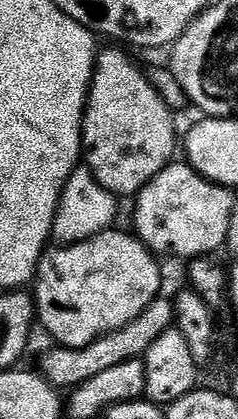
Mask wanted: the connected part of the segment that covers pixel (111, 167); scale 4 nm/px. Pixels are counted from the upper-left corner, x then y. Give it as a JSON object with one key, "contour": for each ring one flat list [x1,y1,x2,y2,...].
{"contour":[[113,47,117,49,102,48,97,55,97,62,93,68,93,82,89,88,89,101,85,104,85,122,81,128,81,144,83,146,83,161,84,164,95,175,95,179,99,179,99,183,107,191,111,191,118,198,124,197,132,198,134,195,140,193,141,188,147,183,151,183,151,179,155,179,155,175,159,175,159,171,163,171,174,160,173,152,178,152,179,149,179,133,177,137,177,125,173,122,175,117,174,110,169,109,163,103,161,96,155,91,155,87,151,87,146,70,140,69,127,54,126,50,121,47]]}

